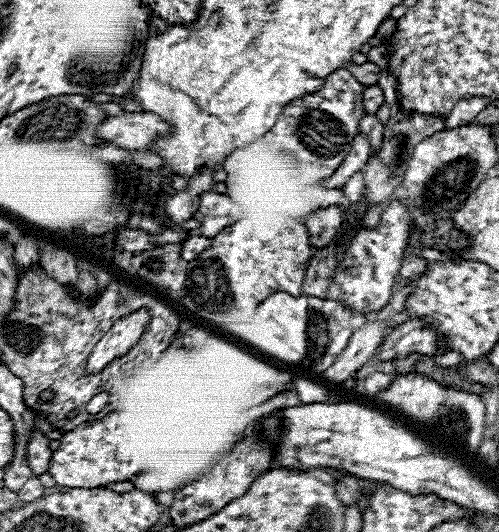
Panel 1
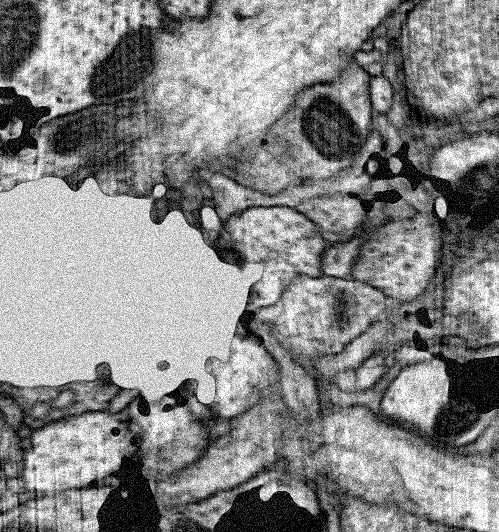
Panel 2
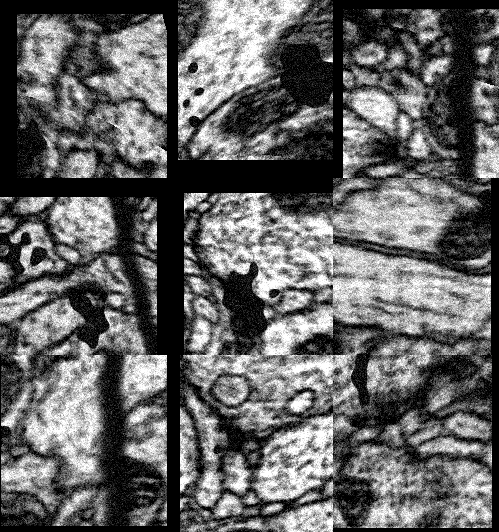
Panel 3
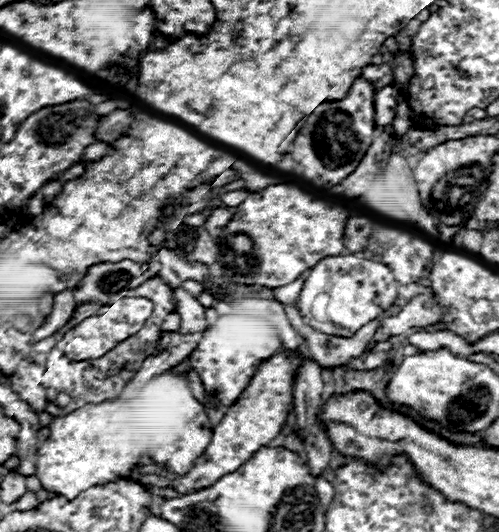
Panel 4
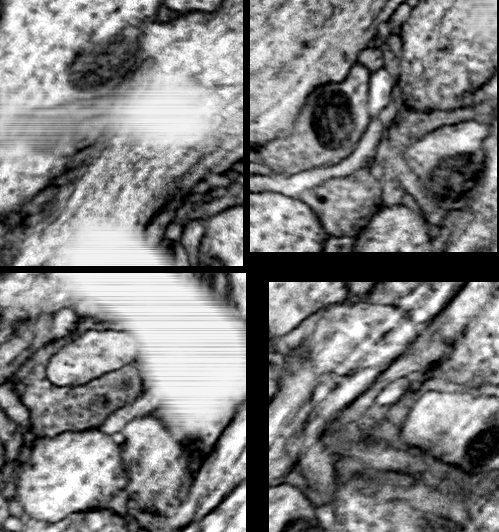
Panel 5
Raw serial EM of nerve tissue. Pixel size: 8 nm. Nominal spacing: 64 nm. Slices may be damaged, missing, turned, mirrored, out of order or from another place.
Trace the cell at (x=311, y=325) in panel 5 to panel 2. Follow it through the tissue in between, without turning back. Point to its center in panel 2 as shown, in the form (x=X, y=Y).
(x=269, y=315)

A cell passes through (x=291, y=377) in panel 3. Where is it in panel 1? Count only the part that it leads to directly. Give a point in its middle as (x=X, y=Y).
(x=48, y=345)

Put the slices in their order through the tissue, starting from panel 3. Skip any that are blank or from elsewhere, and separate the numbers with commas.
3, 1, 2, 4, 5

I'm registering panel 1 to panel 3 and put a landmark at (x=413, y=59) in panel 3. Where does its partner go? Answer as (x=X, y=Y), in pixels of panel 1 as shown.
(x=175, y=240)

